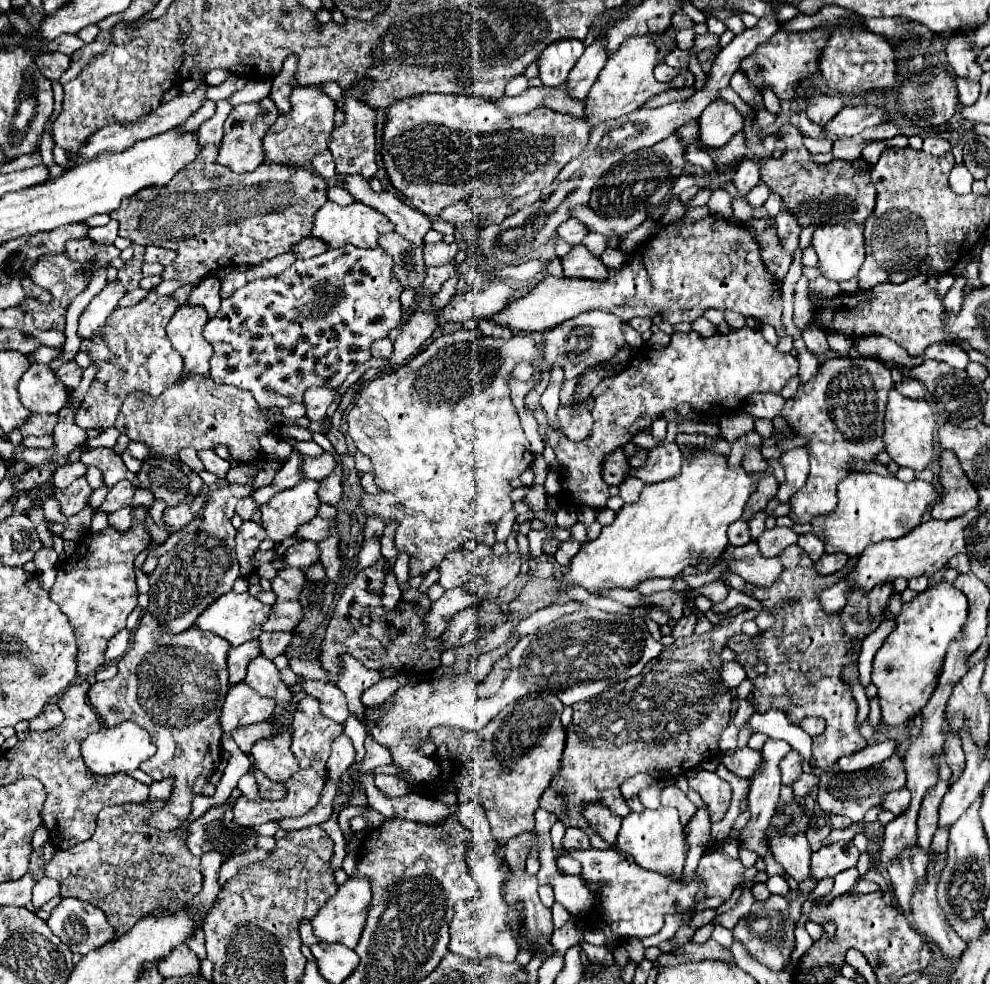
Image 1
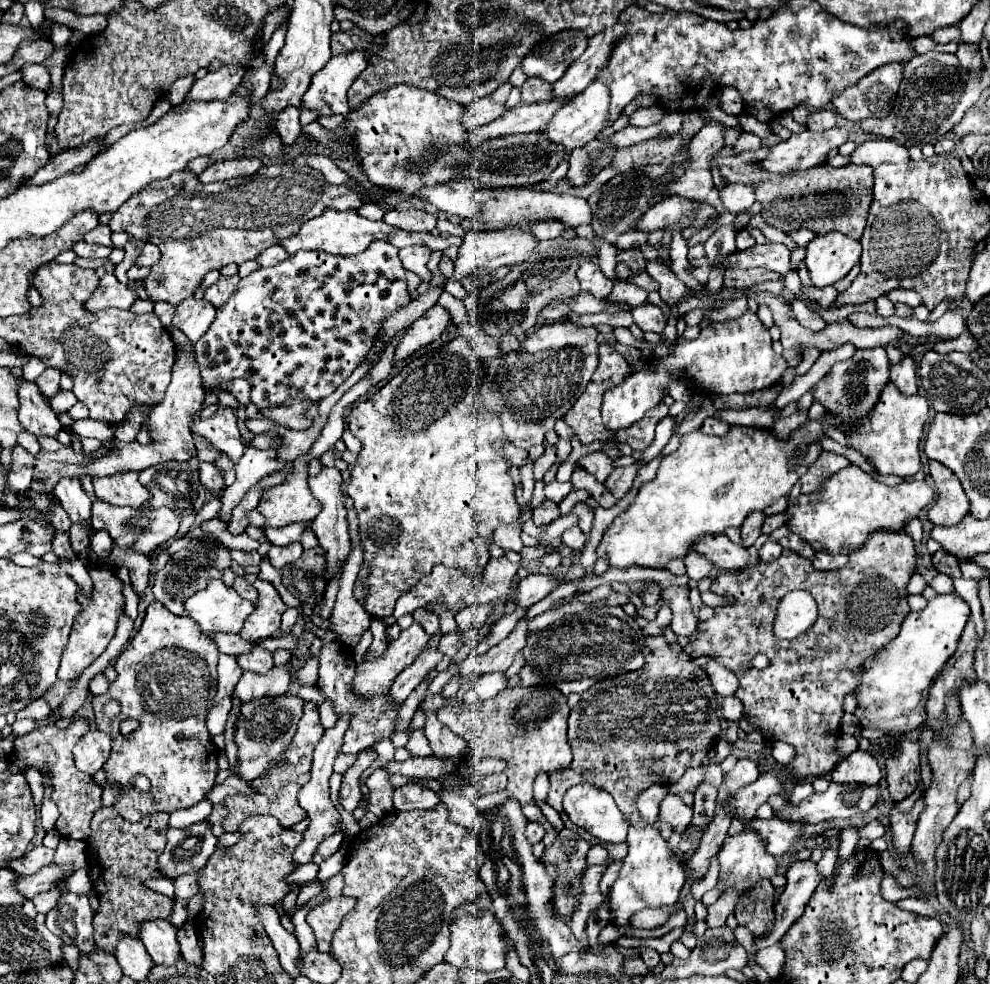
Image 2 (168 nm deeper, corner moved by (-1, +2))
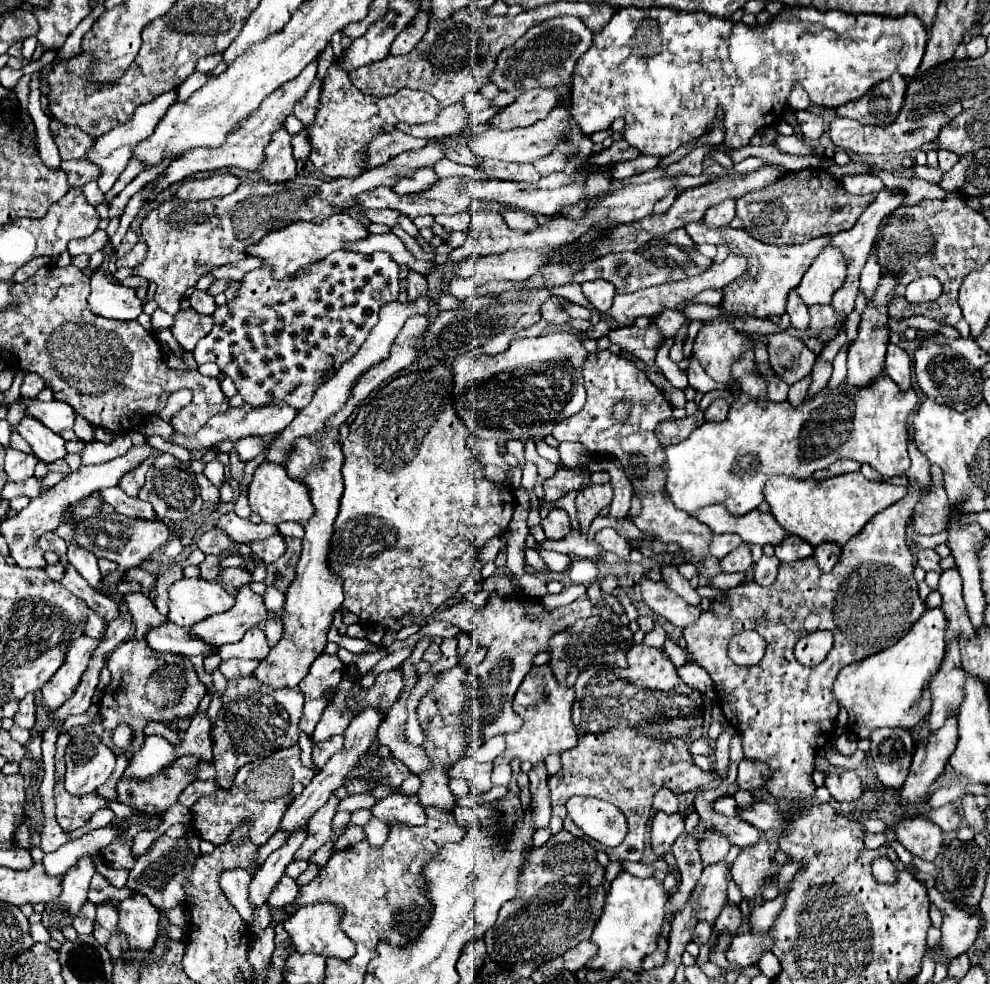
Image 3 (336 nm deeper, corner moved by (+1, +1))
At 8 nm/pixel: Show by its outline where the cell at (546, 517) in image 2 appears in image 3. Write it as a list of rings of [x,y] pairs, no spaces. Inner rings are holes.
[[[553,509],[543,521],[543,531],[545,531],[545,537],[551,539],[551,541],[557,541],[557,539],[563,539],[573,527],[571,527],[571,519],[569,515],[563,511],[563,509]]]

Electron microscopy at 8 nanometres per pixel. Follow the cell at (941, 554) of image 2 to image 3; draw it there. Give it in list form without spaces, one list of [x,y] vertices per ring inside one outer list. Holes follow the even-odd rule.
[[[923,549],[923,551],[917,551],[917,565],[923,567],[925,571],[943,571],[939,567],[939,555],[933,551],[933,549]]]

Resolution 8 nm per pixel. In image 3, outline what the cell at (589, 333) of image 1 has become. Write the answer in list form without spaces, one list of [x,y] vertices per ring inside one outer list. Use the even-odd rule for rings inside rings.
[[[551,331],[543,337],[533,339],[513,339],[509,349],[499,355],[479,355],[479,353],[463,353],[453,359],[451,373],[453,373],[453,401],[455,413],[473,437],[477,439],[497,439],[497,441],[535,441],[551,435],[553,425],[561,419],[575,415],[585,405],[585,387],[583,387],[583,363],[587,359],[587,351],[583,349],[581,341],[565,331]]]

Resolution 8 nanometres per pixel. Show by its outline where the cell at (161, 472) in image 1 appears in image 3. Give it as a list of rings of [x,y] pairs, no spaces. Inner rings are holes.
[[[161,453],[153,461],[153,465],[147,471],[147,483],[139,491],[139,499],[149,501],[159,519],[169,519],[169,521],[185,521],[191,515],[199,513],[203,507],[195,473],[191,471],[191,467],[187,463],[181,463],[171,453]]]

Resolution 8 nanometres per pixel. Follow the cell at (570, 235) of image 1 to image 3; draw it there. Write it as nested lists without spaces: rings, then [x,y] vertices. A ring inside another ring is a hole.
[[[501,209],[501,215],[503,215],[503,221],[511,227],[511,229],[519,229],[519,231],[529,231],[533,227],[537,227],[537,219],[535,215],[531,213],[525,213],[525,211],[507,211],[507,209]]]

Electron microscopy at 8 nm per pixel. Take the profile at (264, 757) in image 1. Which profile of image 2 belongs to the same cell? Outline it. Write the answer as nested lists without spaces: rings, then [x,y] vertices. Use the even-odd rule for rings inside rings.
[[[289,694],[275,698],[257,698],[241,706],[241,716],[235,726],[237,746],[239,746],[239,770],[237,770],[239,776],[243,776],[245,780],[255,780],[261,778],[261,774],[265,774],[273,766],[277,766],[277,762],[281,762],[281,752],[297,730],[301,710],[303,710],[303,700]]]

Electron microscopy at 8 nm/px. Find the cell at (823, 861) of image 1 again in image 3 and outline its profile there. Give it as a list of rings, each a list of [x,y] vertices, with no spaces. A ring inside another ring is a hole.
[[[751,931],[735,935],[735,939],[729,945],[727,951],[727,961],[737,967],[751,967],[755,961],[761,959],[763,951],[773,947],[771,937],[763,935],[753,935]]]

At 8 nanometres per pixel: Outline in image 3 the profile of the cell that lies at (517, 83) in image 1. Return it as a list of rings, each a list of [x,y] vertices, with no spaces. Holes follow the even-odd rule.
[[[467,93],[461,103],[463,103],[465,109],[469,109],[469,111],[481,111],[481,109],[489,107],[489,101],[483,99],[481,93]]]

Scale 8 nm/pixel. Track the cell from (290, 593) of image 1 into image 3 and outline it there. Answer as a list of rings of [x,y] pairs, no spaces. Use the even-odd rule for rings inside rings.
[[[243,585],[231,611],[211,615],[211,619],[195,623],[195,627],[189,629],[189,635],[201,639],[207,645],[221,647],[225,643],[237,643],[239,639],[243,639],[247,629],[261,625],[269,617],[271,613],[265,609],[263,597],[253,593],[247,585]]]

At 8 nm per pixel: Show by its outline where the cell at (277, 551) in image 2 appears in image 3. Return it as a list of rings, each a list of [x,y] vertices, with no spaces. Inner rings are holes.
[[[271,535],[271,539],[263,539],[259,543],[251,543],[251,551],[255,555],[259,555],[265,563],[273,563],[275,559],[279,559],[279,555],[283,555],[285,541],[283,541],[281,535]]]

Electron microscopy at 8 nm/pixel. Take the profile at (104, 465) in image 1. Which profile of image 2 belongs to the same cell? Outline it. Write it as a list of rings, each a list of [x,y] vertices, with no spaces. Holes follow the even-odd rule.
[[[133,472],[93,478],[93,486],[97,496],[113,506],[139,508],[149,500],[149,490],[145,490],[145,486],[139,482],[139,474]]]

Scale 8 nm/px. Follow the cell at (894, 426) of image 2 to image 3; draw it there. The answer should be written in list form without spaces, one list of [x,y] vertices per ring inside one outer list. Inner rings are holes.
[[[879,375],[879,379],[875,379],[875,383],[871,383],[871,387],[843,387],[843,383],[835,389],[821,389],[813,399],[805,399],[801,405],[793,407],[789,401],[781,401],[775,403],[769,397],[761,397],[761,399],[753,399],[747,393],[739,393],[739,397],[731,403],[729,415],[725,421],[721,423],[711,423],[705,421],[701,427],[697,427],[689,439],[677,443],[677,445],[669,445],[665,447],[665,455],[667,455],[667,493],[671,495],[671,501],[675,503],[677,509],[683,509],[687,513],[695,513],[697,509],[705,507],[705,505],[715,505],[715,503],[725,503],[729,507],[729,511],[733,515],[745,515],[753,509],[757,509],[763,503],[763,487],[767,477],[771,475],[789,475],[789,477],[797,477],[797,479],[807,479],[811,477],[815,471],[829,467],[835,459],[845,457],[845,459],[853,459],[859,463],[869,463],[873,469],[877,469],[883,477],[895,477],[895,475],[903,475],[909,469],[909,455],[907,455],[907,417],[911,411],[915,411],[917,407],[917,395],[913,389],[907,391],[899,391],[899,387],[895,387],[895,383],[891,383],[891,379],[887,379],[887,375]]]

